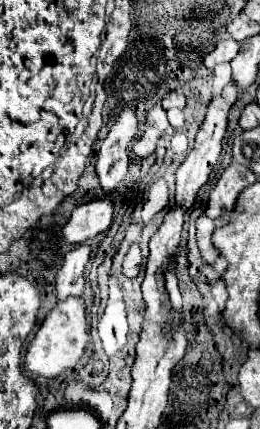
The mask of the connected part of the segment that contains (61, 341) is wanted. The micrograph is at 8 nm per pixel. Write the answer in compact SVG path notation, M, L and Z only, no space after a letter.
M67 297L65 301L57 303L43 319L41 327L37 329L35 337L31 339L27 347L23 367L31 375L57 377L63 371L69 371L77 365L81 355L85 353L87 341L89 341L89 327L87 327L87 317L85 317L85 303L81 297Z

